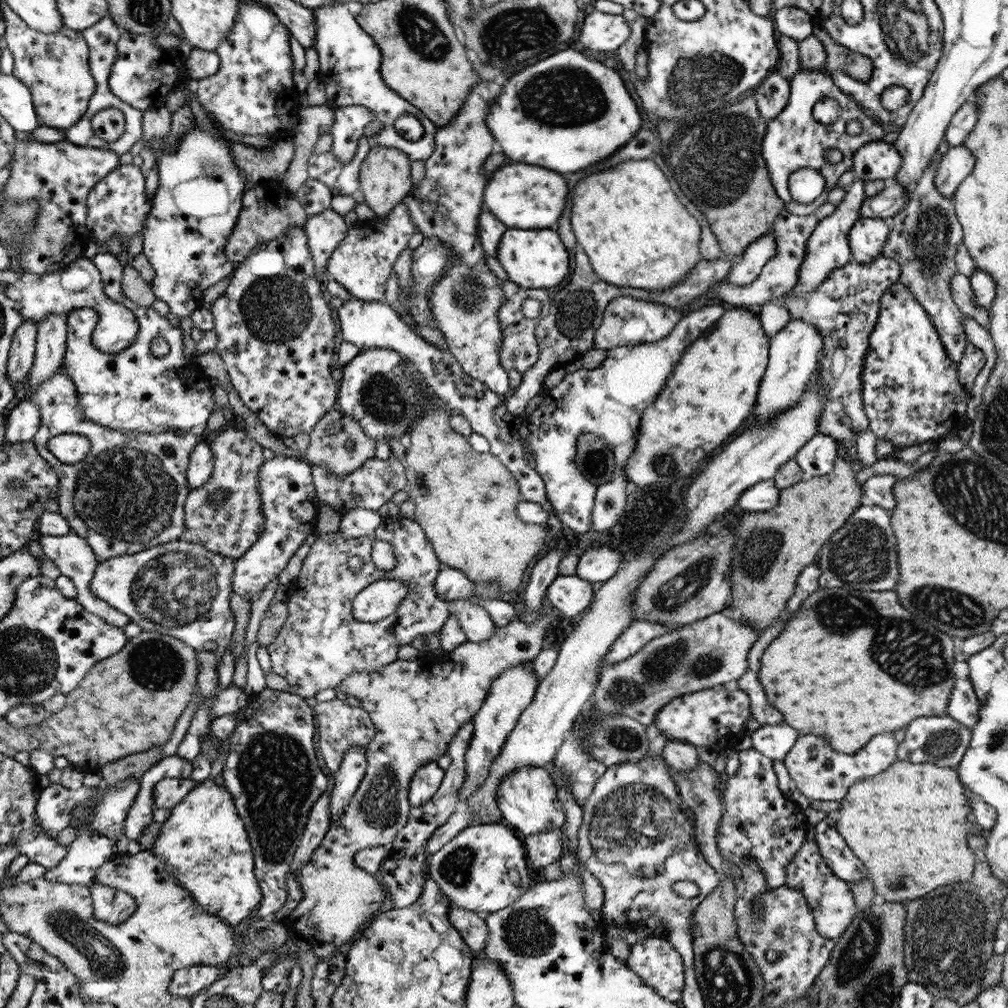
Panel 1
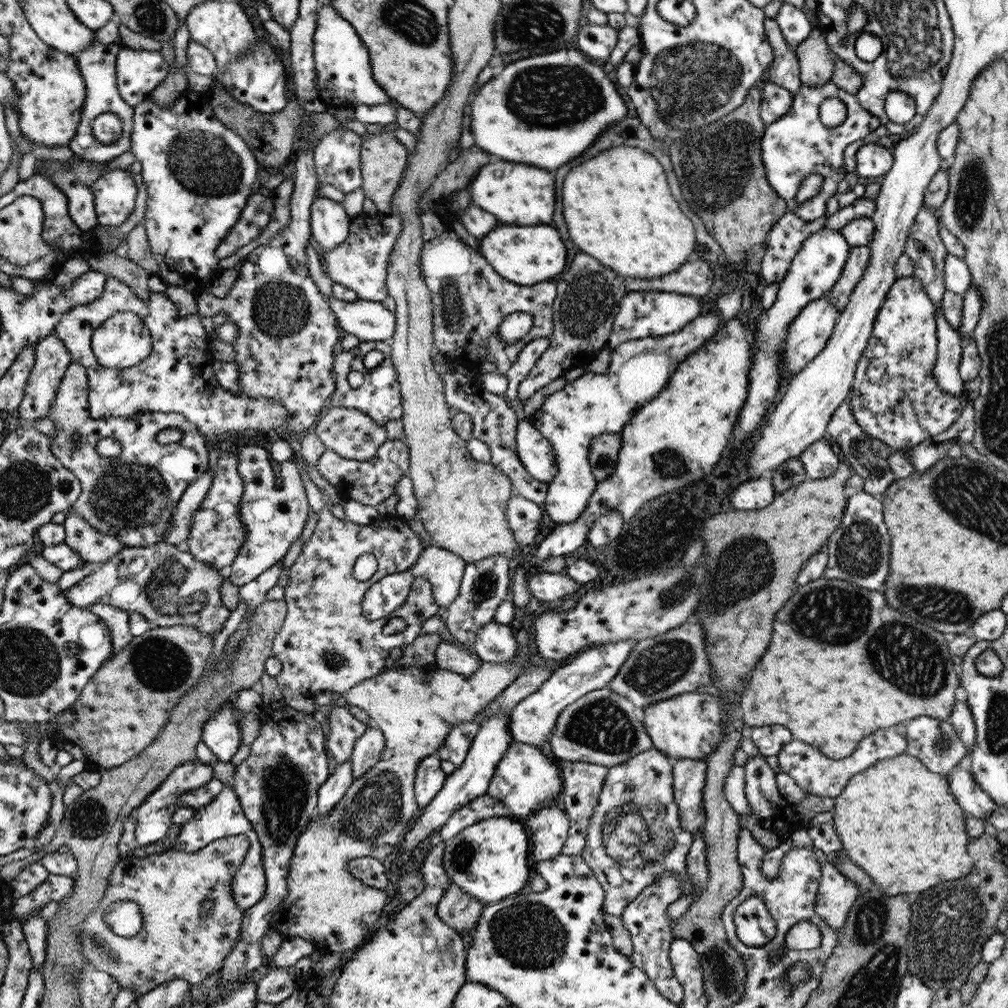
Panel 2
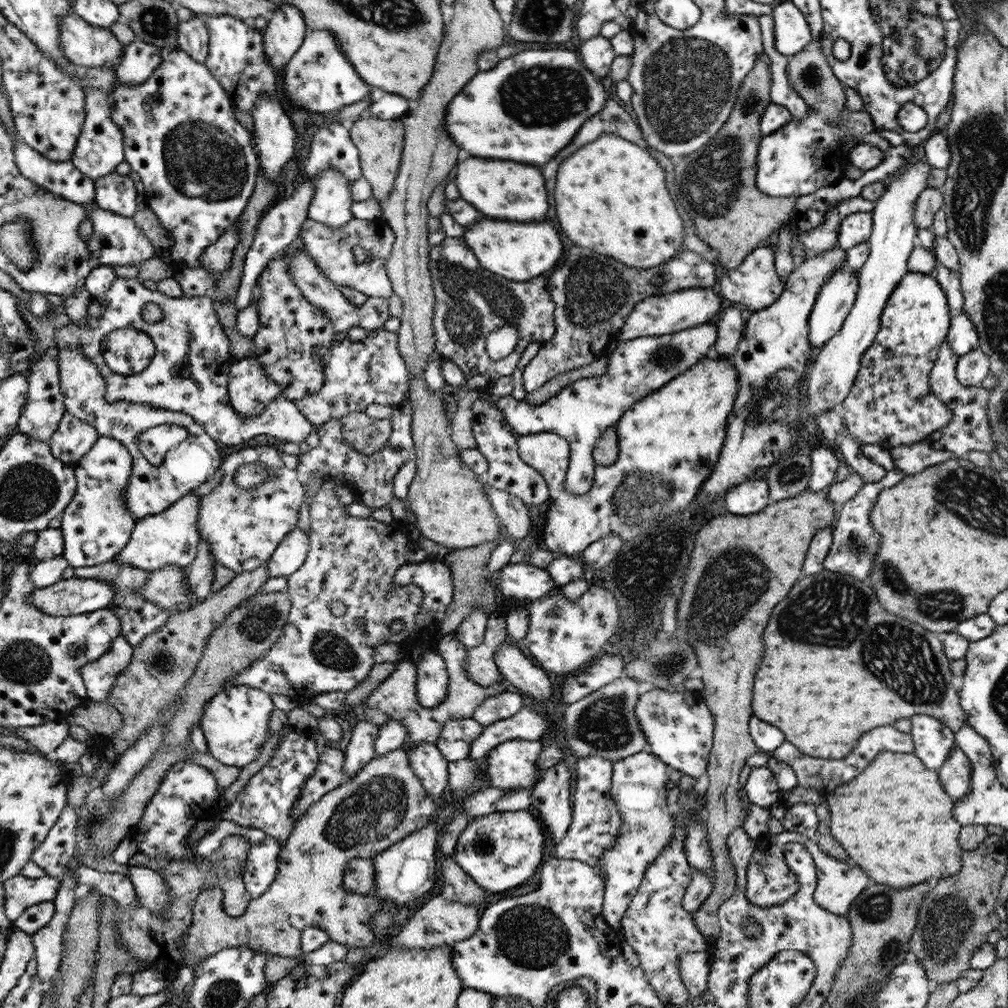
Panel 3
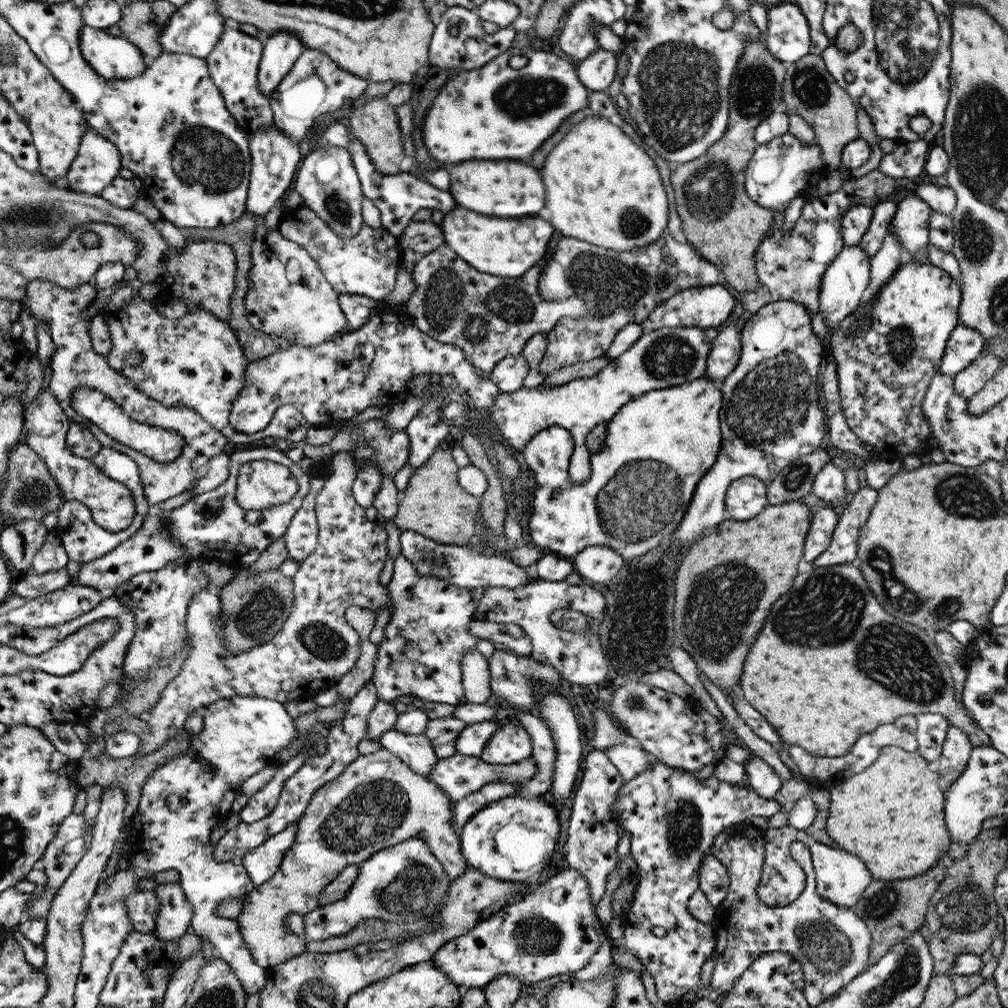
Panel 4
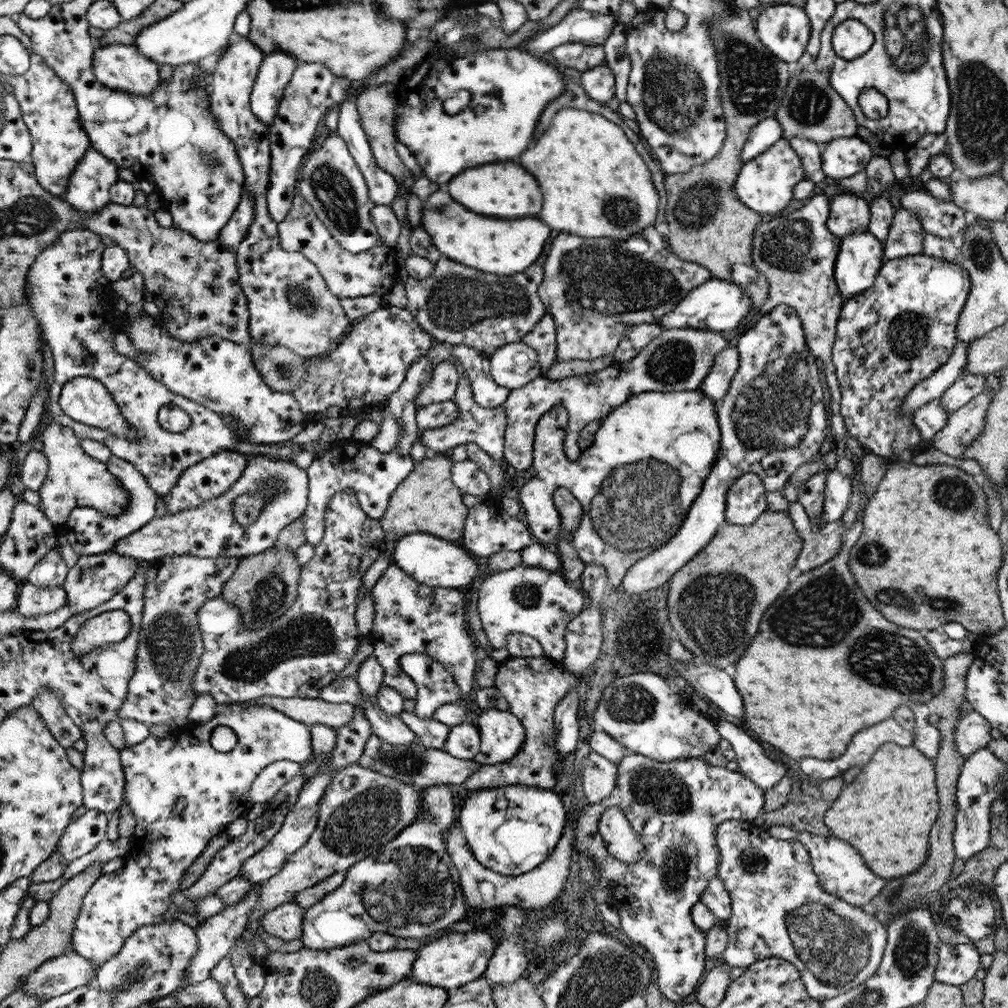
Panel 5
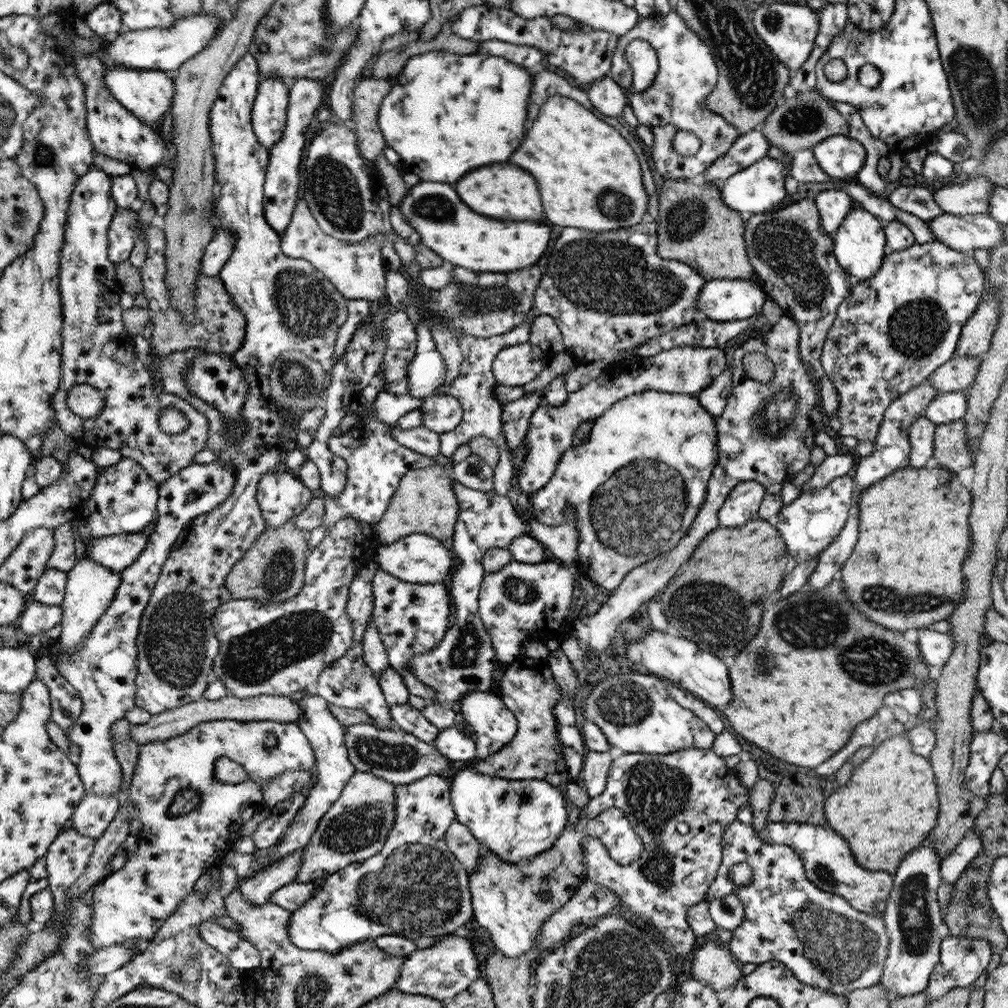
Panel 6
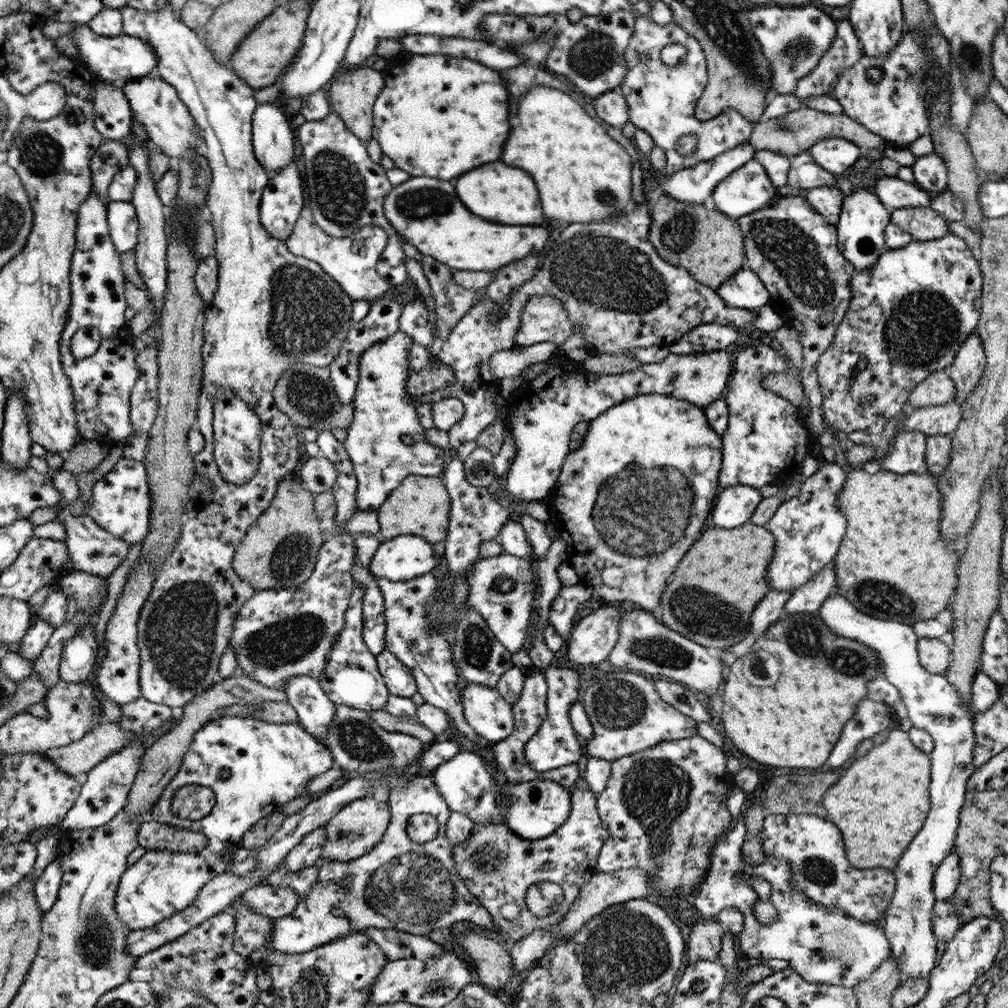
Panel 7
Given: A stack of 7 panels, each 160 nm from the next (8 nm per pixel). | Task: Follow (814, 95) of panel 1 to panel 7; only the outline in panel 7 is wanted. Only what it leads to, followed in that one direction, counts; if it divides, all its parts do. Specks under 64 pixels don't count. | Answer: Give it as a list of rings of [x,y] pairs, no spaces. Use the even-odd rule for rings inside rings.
[[[752,159],[719,182],[711,195],[720,212],[739,219],[776,201],[776,189],[764,167]]]

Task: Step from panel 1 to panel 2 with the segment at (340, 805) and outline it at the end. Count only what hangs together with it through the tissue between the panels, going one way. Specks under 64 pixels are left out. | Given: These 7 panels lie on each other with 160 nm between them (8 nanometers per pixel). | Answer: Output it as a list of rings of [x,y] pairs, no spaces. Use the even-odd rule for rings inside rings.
[[[374,725],[368,728],[367,733],[356,741],[350,758],[352,782],[360,779],[360,776],[363,776],[367,770],[380,761],[384,745],[386,745],[384,734],[380,728]]]

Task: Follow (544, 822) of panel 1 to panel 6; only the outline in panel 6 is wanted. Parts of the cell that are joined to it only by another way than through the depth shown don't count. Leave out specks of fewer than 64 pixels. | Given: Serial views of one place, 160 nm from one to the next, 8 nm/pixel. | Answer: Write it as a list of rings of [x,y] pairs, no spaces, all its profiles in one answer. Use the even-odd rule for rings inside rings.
[[[494,691],[468,693],[461,698],[457,706],[464,720],[472,726],[472,733],[476,738],[476,761],[484,760],[490,754],[498,753],[498,750],[504,749],[504,746],[510,745],[515,740],[516,733],[519,732],[519,722],[503,699]]]

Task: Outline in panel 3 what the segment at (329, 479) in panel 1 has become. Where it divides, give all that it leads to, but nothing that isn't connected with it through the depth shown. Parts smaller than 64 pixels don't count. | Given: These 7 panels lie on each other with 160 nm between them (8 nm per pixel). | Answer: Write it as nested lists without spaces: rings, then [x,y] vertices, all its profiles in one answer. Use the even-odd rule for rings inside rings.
[[[408,399],[404,403],[393,407],[393,415],[390,417],[392,421],[392,432],[386,446],[378,449],[374,454],[360,454],[353,449],[352,445],[343,441],[343,424],[338,418],[331,418],[322,426],[317,428],[317,433],[320,436],[320,444],[311,448],[304,454],[298,455],[298,464],[296,470],[299,470],[300,476],[307,479],[319,470],[326,473],[326,477],[344,477],[345,482],[342,486],[350,488],[357,500],[362,500],[364,504],[370,508],[386,508],[390,506],[394,500],[394,479],[396,473],[401,469],[401,466],[408,462],[414,453],[413,434],[412,434],[412,413],[414,407]]]

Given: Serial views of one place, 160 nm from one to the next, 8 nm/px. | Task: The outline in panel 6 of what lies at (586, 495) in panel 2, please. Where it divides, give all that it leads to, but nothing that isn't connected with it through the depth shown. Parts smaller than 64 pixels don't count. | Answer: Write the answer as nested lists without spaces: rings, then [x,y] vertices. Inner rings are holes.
[[[675,346],[656,356],[619,359],[596,380],[574,392],[569,392],[567,400],[560,406],[542,402],[542,405],[538,405],[532,413],[525,439],[512,450],[514,466],[518,471],[518,486],[523,493],[529,494],[545,488],[555,476],[555,470],[563,454],[573,446],[572,438],[579,426],[602,417],[612,405],[622,401],[624,397],[647,390],[696,396],[720,376],[726,366],[726,354],[721,347]]]

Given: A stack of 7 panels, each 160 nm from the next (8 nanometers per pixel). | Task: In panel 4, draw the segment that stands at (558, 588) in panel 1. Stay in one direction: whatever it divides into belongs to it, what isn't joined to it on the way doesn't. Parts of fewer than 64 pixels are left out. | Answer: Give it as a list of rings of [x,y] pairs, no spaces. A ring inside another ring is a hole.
[[[404,530],[400,535],[401,555],[415,566],[420,574],[437,576],[454,586],[465,589],[481,590],[488,587],[508,587],[509,589],[527,583],[533,577],[526,573],[524,567],[512,562],[500,553],[484,554],[470,550],[467,546],[438,543],[414,530]]]

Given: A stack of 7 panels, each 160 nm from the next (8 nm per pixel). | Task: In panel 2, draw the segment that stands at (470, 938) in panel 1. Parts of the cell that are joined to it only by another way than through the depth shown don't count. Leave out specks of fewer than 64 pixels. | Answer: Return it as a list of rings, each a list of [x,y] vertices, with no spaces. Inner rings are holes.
[[[451,883],[439,902],[438,915],[449,927],[469,938],[478,926],[484,904]]]

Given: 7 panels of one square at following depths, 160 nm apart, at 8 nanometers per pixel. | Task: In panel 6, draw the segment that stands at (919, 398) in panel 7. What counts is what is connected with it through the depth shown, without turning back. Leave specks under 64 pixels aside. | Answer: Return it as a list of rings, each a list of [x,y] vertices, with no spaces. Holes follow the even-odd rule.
[[[955,355],[927,380],[939,394],[966,390],[976,380],[980,364],[981,356]]]

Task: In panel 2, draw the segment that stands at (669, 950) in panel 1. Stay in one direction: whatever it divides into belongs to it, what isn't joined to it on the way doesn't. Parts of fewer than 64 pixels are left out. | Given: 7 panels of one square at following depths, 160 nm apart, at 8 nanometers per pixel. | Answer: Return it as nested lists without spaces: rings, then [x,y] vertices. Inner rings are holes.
[[[674,873],[660,875],[652,884],[649,884],[642,892],[627,906],[626,912],[621,916],[624,926],[631,934],[633,942],[633,953],[629,956],[631,961],[640,970],[643,970],[648,978],[654,983],[656,991],[664,998],[674,1004],[682,1002],[684,997],[683,986],[675,977],[669,950],[677,936],[673,933],[673,921],[667,910],[669,906],[683,894],[683,878]]]

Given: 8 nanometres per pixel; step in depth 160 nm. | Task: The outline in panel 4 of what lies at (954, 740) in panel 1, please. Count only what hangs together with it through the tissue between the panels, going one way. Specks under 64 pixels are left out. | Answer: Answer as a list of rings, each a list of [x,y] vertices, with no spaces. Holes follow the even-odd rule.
[[[923,713],[915,717],[918,722],[914,734],[918,744],[917,752],[928,762],[937,760],[942,754],[950,728],[946,718],[944,715],[933,713]]]

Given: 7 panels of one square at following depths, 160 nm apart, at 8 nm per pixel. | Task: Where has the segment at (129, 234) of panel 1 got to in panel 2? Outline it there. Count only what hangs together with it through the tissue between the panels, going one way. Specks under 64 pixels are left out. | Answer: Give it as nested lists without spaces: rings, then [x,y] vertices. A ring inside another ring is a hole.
[[[127,170],[104,173],[90,188],[95,194],[97,225],[120,226],[132,214],[138,186]]]

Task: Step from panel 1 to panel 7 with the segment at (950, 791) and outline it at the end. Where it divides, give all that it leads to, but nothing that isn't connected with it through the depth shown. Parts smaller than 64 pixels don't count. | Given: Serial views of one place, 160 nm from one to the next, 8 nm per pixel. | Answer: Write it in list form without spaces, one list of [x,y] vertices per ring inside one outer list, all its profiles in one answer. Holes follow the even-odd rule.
[[[894,729],[886,742],[874,746],[866,756],[852,762],[844,776],[824,794],[824,808],[830,820],[842,830],[846,842],[846,856],[850,865],[858,869],[885,868],[894,871],[900,856],[922,828],[931,808],[929,786],[931,782],[931,761],[928,756],[912,745],[908,732]]]

